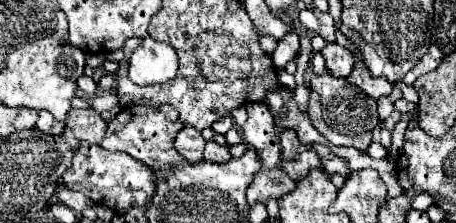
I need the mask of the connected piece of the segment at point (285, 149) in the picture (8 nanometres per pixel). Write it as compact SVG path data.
M284 128L280 132L280 144L282 146L282 158L284 160L291 160L298 154L298 134L294 128Z

